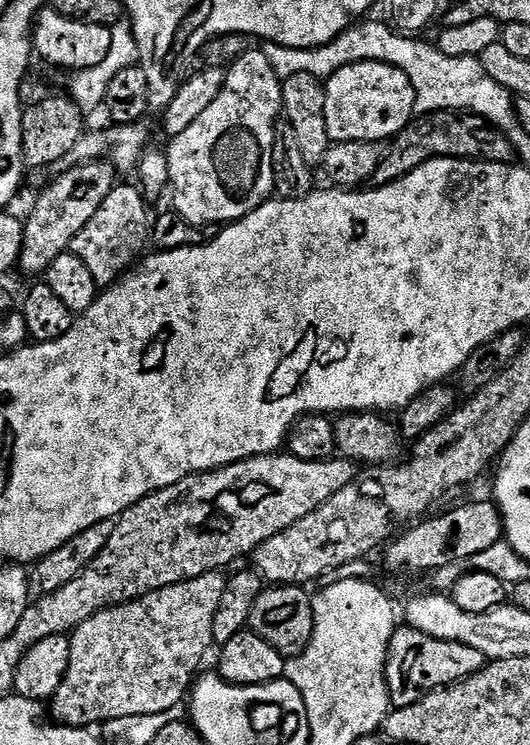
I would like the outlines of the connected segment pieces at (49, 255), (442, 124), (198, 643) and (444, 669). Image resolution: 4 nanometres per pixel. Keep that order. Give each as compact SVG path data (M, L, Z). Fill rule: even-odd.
M93 162L90 164L80 164L69 167L69 172L64 172L40 197L36 200L36 205L32 208L28 220L23 221L24 236L20 246L20 254L18 259L18 268L30 275L36 276L47 273L50 262L54 262L54 258L58 258L62 253L69 251L72 247L72 239L80 233L82 226L86 226L86 222L90 222L90 218L98 212L98 206L102 206L102 202L106 202L106 194L110 194L110 190L114 186L114 169L107 162Z
M429 112L417 115L397 136L392 137L384 152L384 161L373 174L371 183L379 186L401 180L426 162L437 158L455 160L490 160L494 164L510 164L514 160L512 143L480 116L463 112Z
M223 571L207 572L193 580L139 596L129 604L103 608L72 629L67 637L68 668L61 684L50 697L52 712L57 716L55 719L61 725L92 726L90 724L100 724L103 720L111 722L176 710L180 699L183 696L185 699L193 687L196 667L203 662L208 647L213 647L211 631L218 604L222 601L225 581Z
M407 626L397 627L396 633L390 638L388 657L384 663L384 681L388 684L391 707L405 708L426 694L462 682L483 670L485 663L482 650L474 650L474 646L439 640Z

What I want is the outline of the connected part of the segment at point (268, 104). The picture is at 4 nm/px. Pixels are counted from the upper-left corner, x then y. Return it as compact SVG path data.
M251 50L228 65L218 98L182 134L167 141L171 207L179 216L197 226L227 226L273 195L271 150L283 106L282 78L262 50Z

